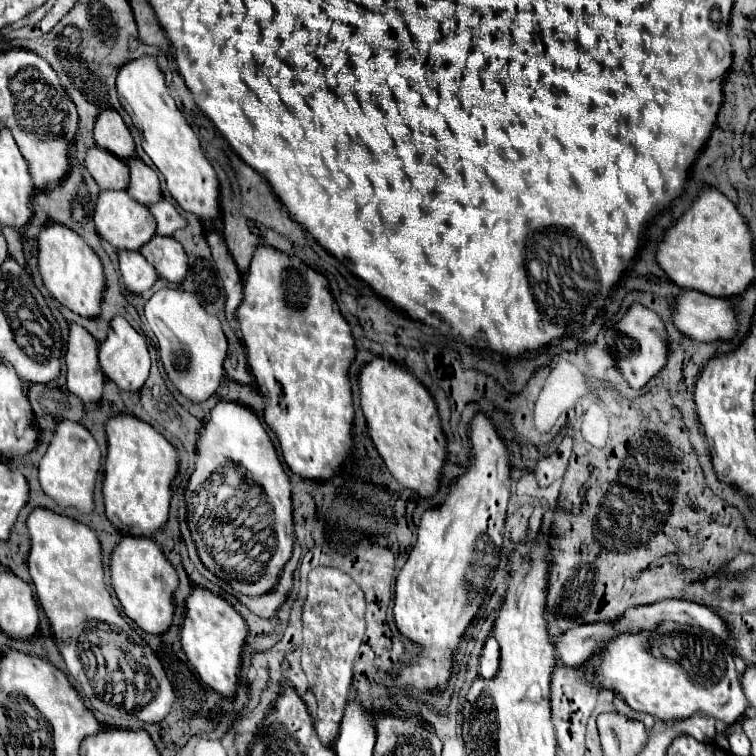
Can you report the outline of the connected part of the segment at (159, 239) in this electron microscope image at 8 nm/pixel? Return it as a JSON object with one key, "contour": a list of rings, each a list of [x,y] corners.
{"contour":[[[155,234],[147,244],[139,248],[139,252],[157,270],[161,278],[175,284],[179,284],[185,278],[187,256],[175,238]]]}

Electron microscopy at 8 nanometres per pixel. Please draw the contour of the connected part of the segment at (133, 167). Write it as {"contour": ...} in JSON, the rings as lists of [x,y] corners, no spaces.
{"contour":[[[129,158],[127,166],[129,166],[129,172],[131,172],[131,182],[129,182],[129,188],[127,188],[129,196],[135,198],[141,204],[157,202],[161,198],[157,174],[141,158]]]}

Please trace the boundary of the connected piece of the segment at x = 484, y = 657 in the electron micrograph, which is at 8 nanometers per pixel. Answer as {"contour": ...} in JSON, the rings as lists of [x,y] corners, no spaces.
{"contour":[[[489,636],[479,654],[479,676],[481,678],[493,676],[497,672],[497,664],[499,664],[499,644]]]}

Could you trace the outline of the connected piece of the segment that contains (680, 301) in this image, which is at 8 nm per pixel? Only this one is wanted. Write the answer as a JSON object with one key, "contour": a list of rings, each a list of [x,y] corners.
{"contour":[[[681,290],[677,294],[671,318],[673,318],[673,324],[677,326],[677,330],[681,330],[681,334],[689,336],[695,342],[711,342],[711,340],[719,340],[719,338],[729,340],[729,338],[733,338],[733,334],[737,330],[733,306],[729,304],[729,300],[713,298],[709,294],[697,292],[697,290]]]}

